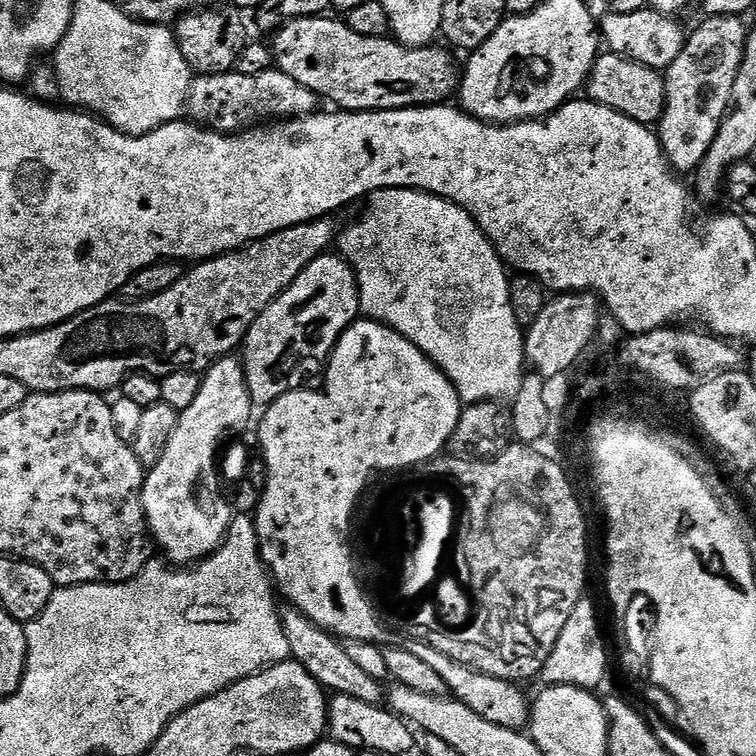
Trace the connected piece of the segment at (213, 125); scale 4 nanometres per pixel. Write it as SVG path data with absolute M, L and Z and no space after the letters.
M269 70L262 74L230 71L217 76L197 75L192 81L186 112L195 123L213 131L235 134L265 122L279 122L301 114L317 111L318 98L302 82L294 82L290 74Z

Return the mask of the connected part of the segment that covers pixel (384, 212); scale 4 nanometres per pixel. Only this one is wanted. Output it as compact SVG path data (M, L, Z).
M384 188L381 192L371 193L367 197L367 204L368 209L365 210L364 217L354 221L345 232L343 229L338 236L339 255L348 261L348 265L352 267L352 273L358 282L361 313L369 320L377 320L379 324L393 328L395 332L405 336L414 346L418 346L418 350L427 354L450 378L450 382L456 388L456 393L459 394L465 405L481 404L483 400L511 401L518 394L526 375L525 333L520 327L518 318L514 318L514 306L510 306L509 269L504 261L496 255L495 246L488 241L486 234L478 226L478 222L474 222L474 218L469 212L462 210L462 206L429 192L419 192L417 188Z

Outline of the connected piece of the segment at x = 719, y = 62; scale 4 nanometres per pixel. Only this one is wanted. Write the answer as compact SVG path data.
M709 16L701 21L685 39L682 54L678 54L678 58L674 58L674 62L663 73L666 102L664 114L658 121L658 135L669 164L680 174L695 173L702 158L706 158L706 150L710 150L710 142L714 142L721 122L730 111L734 82L742 66L744 47L750 31L749 25L744 25L745 21L738 16Z

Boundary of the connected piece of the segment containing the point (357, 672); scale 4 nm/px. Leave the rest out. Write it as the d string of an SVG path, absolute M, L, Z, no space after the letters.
M281 607L279 615L282 630L285 631L286 639L289 642L291 659L297 660L325 690L337 696L358 698L358 702L370 702L371 704L380 704L385 699L386 692L381 681L370 678L370 674L364 673L350 659L350 654L346 654L344 644L332 633L324 628L319 628L313 620L306 618L298 608Z

